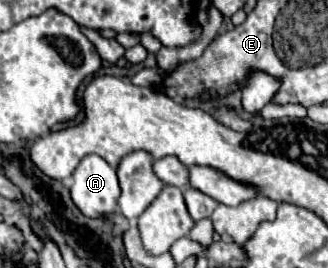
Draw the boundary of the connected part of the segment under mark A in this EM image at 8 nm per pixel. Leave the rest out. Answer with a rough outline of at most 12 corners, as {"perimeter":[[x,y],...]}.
{"perimeter":[[96,154],[84,156],[70,194],[82,214],[116,210],[116,170]]}

